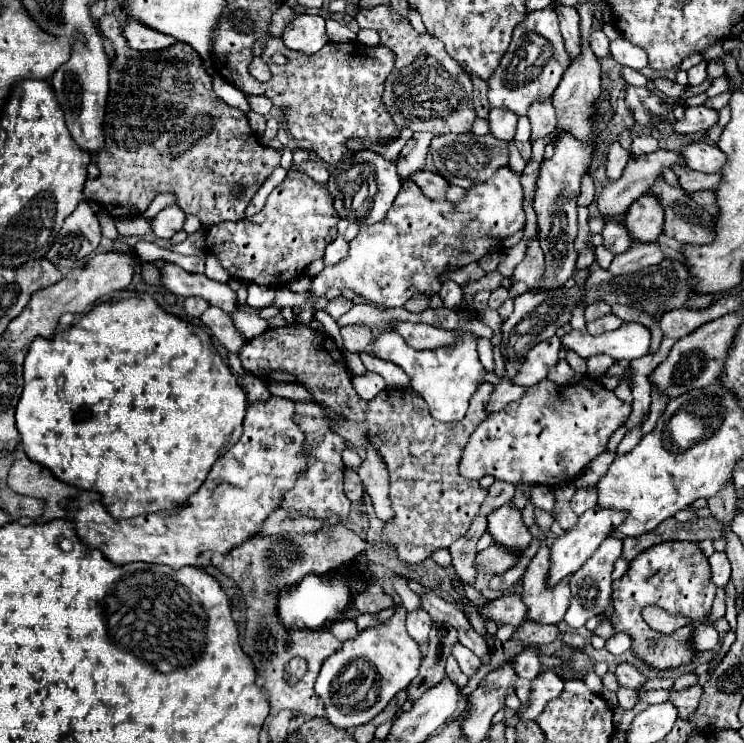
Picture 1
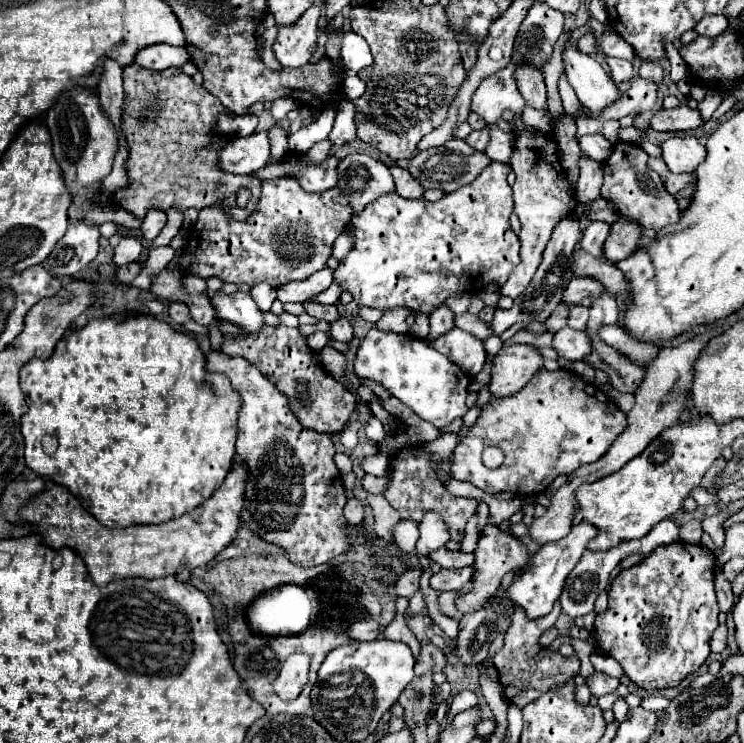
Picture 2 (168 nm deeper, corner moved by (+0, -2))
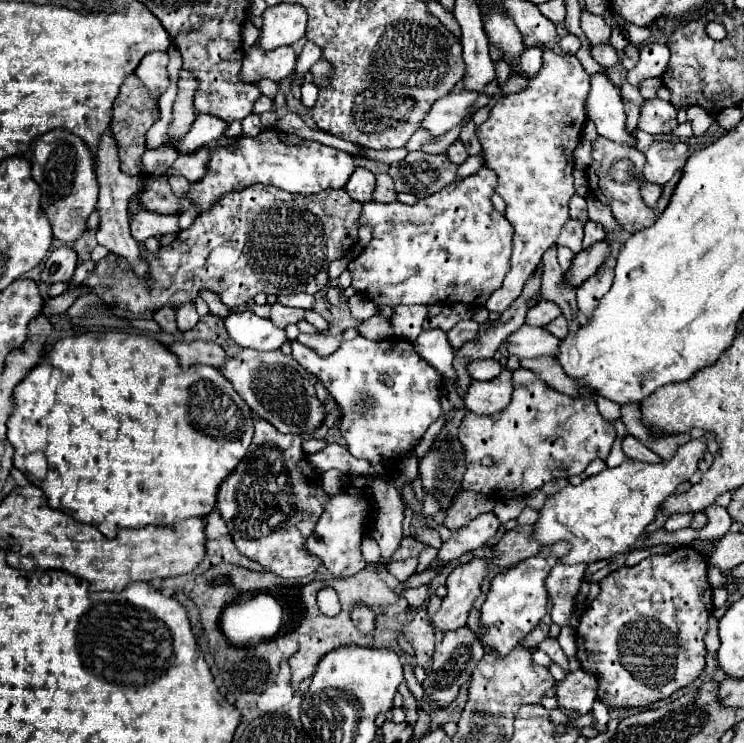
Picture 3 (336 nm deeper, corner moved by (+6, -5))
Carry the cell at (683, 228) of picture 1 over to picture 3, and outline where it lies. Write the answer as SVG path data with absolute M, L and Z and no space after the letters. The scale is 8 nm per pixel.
M599 136L593 142L593 164L587 168L591 192L599 202L603 202L611 208L613 216L619 220L619 224L627 232L643 230L657 220L655 210L647 208L647 204L643 204L643 198L639 196L639 188L645 182L643 164L645 164L645 156L637 148L627 148L623 144L615 144L613 140L607 140L603 136Z

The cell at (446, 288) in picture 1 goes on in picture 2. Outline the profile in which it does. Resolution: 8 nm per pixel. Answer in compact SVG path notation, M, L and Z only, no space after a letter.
M447 307L435 309L431 313L431 317L429 317L429 327L431 327L429 329L429 335L427 335L429 341L445 335L447 331L451 331L455 327L455 323L453 323L453 311L449 311Z

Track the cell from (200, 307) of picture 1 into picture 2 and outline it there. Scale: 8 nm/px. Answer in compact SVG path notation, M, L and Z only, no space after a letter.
M171 303L169 307L169 317L175 321L175 323L187 323L191 317L189 317L189 307L185 307L185 303Z

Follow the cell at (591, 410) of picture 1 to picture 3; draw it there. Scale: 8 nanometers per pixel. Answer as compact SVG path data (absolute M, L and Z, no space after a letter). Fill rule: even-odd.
M517 368L513 382L513 398L505 410L491 416L473 416L469 412L459 426L467 466L463 490L473 490L493 500L525 498L545 482L581 474L595 458L605 460L609 456L617 430L599 414L595 400L561 394L527 368ZM485 454L495 460L491 468L481 466Z

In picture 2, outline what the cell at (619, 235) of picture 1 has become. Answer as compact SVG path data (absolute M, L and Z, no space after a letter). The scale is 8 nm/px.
M595 221L595 223L591 223L591 225L583 231L583 237L581 237L579 245L581 245L587 253L591 253L591 255L603 259L603 257L601 257L601 245L605 243L605 237L609 235L609 229L611 229L611 225L605 223L605 221Z

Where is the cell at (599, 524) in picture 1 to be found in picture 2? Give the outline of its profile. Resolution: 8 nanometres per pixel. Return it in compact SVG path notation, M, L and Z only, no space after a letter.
M581 523L581 525L575 525L571 527L569 535L559 539L559 541L553 541L549 545L543 545L529 561L529 569L525 569L519 577L515 577L511 581L511 585L505 589L505 597L515 605L515 607L521 607L525 611L525 615L529 619L539 619L543 615L547 615L555 601L559 599L561 595L561 589L563 589L563 583L565 583L565 577L569 575L569 569L573 569L573 565L577 565L581 553L585 551L585 545L589 543L591 537L597 535L597 529L593 529L593 525L589 523Z

